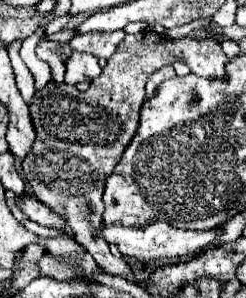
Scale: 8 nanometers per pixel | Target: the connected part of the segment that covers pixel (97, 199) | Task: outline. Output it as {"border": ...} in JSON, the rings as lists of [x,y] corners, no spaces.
{"border":[[[143,30],[125,36],[117,52],[107,60],[103,72],[91,80],[87,92],[79,92],[75,86],[49,82],[33,96],[29,106],[37,130],[37,142],[23,160],[25,182],[31,186],[37,200],[67,218],[69,228],[75,232],[75,240],[95,258],[103,272],[123,276],[129,282],[135,282],[133,268],[125,260],[115,258],[109,252],[107,242],[97,238],[103,224],[103,184],[105,176],[111,174],[137,132],[139,110],[145,100],[145,84],[149,76],[175,60],[185,62],[197,76],[223,78],[229,56],[225,56],[221,44],[213,38],[195,40],[185,36],[181,40],[171,40],[151,30]]]}

